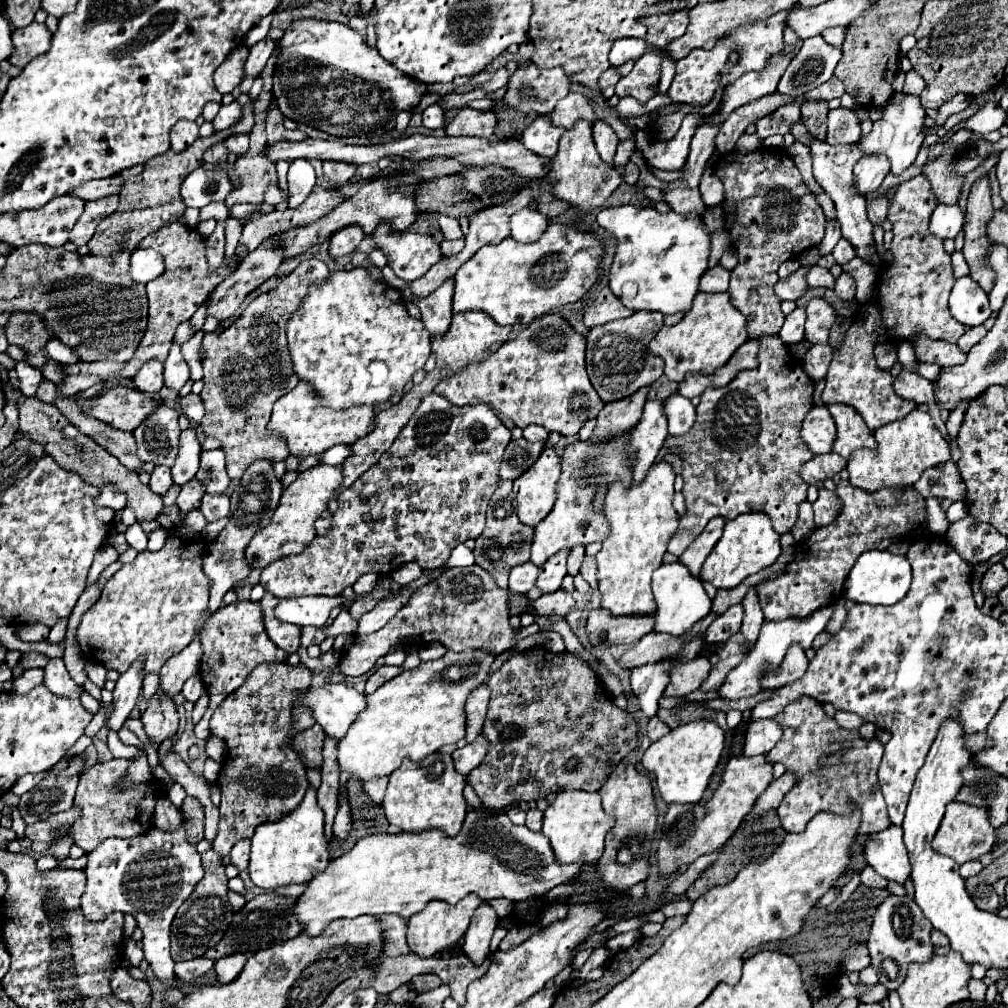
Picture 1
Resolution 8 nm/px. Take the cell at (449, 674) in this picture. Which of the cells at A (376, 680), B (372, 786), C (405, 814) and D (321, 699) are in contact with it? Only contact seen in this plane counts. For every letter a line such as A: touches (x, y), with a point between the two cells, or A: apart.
A: touches (384, 683)
B: touches (374, 777)
C: touches (412, 760)
D: touches (356, 718)

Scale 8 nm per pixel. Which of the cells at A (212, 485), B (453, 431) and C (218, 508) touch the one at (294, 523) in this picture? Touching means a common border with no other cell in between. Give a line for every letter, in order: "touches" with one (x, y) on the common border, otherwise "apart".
A: apart
B: touches (291, 554)
C: apart

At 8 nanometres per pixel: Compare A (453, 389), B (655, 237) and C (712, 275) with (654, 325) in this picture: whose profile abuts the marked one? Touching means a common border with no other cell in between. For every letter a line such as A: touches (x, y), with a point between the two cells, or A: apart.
A: touches (585, 364)
B: touches (649, 310)
C: apart

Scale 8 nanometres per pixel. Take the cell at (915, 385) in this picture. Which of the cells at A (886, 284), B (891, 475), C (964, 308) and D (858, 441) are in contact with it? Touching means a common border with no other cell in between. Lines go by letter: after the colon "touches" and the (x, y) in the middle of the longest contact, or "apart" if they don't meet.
A: touches (901, 396)
B: touches (941, 434)
C: apart
D: apart

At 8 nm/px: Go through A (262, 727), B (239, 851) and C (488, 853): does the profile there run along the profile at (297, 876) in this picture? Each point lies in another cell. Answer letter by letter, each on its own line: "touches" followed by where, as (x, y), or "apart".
A: touches (281, 816)
B: touches (249, 854)
C: touches (320, 872)

